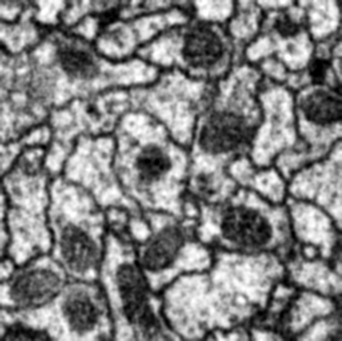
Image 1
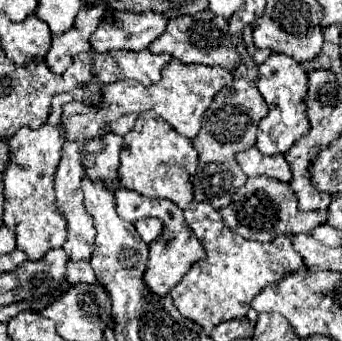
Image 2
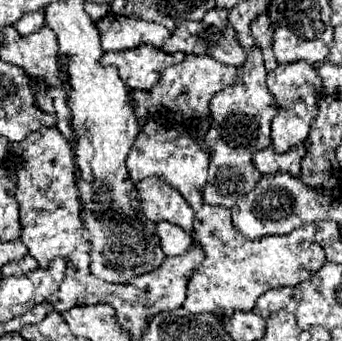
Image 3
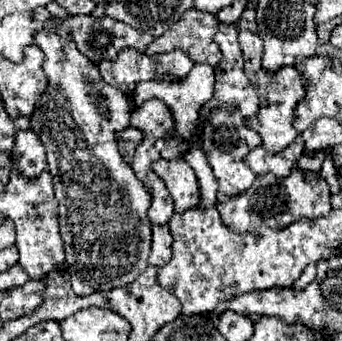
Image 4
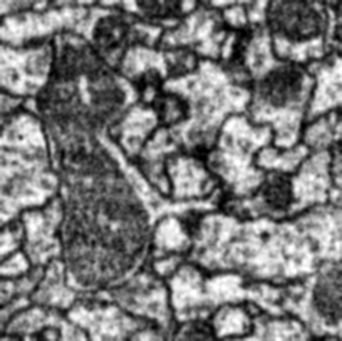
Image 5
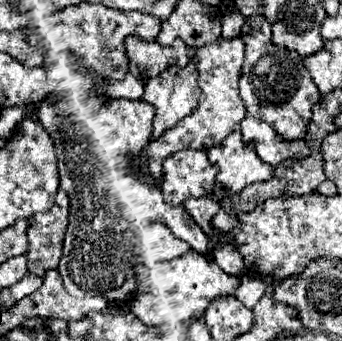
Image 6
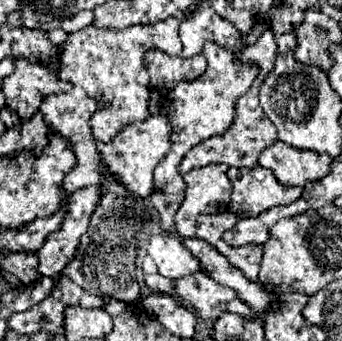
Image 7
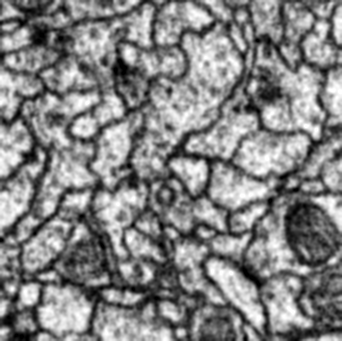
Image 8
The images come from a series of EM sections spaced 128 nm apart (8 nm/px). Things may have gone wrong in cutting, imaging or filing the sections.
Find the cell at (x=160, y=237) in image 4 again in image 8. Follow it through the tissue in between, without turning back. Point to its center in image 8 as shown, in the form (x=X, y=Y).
(x=141, y=246)

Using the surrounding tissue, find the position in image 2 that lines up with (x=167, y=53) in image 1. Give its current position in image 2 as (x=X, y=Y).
(x=173, y=43)

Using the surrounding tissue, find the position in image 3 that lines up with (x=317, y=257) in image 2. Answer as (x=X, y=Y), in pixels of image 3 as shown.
(x=329, y=256)

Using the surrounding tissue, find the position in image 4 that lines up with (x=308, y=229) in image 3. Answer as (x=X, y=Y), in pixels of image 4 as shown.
(x=295, y=230)

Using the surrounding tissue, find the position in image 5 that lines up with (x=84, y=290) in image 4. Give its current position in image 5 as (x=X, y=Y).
(x=84, y=280)

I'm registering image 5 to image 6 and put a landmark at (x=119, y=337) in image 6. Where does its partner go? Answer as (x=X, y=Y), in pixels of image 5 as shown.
(x=117, y=331)

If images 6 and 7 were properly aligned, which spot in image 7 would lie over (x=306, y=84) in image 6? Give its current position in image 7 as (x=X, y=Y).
(x=329, y=102)

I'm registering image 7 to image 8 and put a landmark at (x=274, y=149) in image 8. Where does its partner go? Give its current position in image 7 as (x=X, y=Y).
(x=293, y=160)

